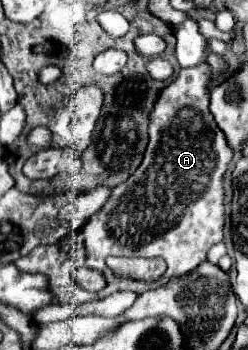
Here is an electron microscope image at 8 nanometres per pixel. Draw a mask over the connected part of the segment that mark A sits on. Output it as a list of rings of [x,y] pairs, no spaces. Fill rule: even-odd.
[[[202,63],[196,67],[182,69],[178,77],[160,91],[154,109],[150,113],[150,127],[148,127],[148,147],[142,159],[142,165],[134,171],[132,177],[128,177],[124,183],[116,185],[112,189],[112,197],[106,201],[106,205],[88,219],[88,223],[74,235],[70,235],[70,251],[66,243],[48,245],[48,247],[36,247],[30,251],[26,257],[16,261],[16,267],[22,271],[30,273],[42,273],[50,281],[50,291],[56,295],[60,303],[72,303],[72,305],[82,305],[92,299],[102,299],[114,291],[134,291],[134,293],[144,293],[148,289],[156,289],[164,283],[168,283],[172,277],[186,275],[194,267],[198,267],[202,261],[206,261],[206,251],[222,241],[222,227],[224,227],[224,205],[222,205],[222,175],[228,169],[228,163],[232,159],[232,149],[228,147],[228,141],[222,137],[222,131],[216,127],[216,121],[212,119],[212,113],[208,109],[210,105],[210,65]],[[186,111],[190,117],[180,119],[178,113]],[[108,255],[124,255],[124,257],[164,257],[168,263],[168,271],[158,279],[152,281],[152,285],[140,285],[138,281],[110,281],[108,277],[108,265],[106,257]],[[78,267],[92,267],[98,269],[106,275],[108,285],[100,293],[88,293],[84,291],[72,277],[74,269]]]

